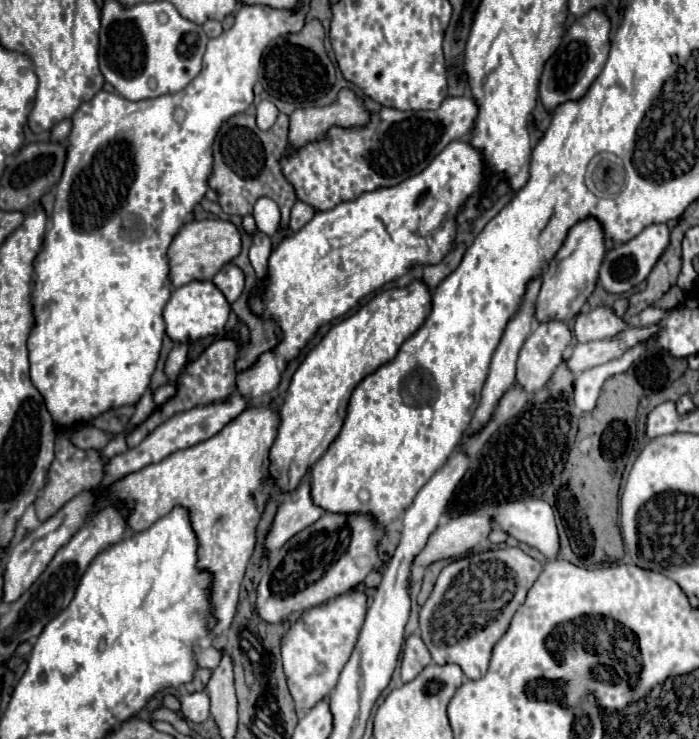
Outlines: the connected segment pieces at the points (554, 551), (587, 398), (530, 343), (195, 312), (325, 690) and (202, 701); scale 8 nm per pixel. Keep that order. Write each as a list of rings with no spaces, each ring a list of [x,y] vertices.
[[[521,500],[505,504],[493,514],[493,520],[509,536],[517,538],[521,544],[537,548],[545,558],[553,560],[559,556],[555,516],[545,500]]]
[[[645,346],[631,348],[631,352],[625,352],[619,360],[611,360],[603,366],[595,366],[595,368],[581,372],[575,378],[575,404],[577,404],[577,408],[581,412],[593,412],[603,382],[615,374],[625,372],[629,368],[629,364],[635,362],[643,354],[643,350],[645,350]]]
[[[563,322],[537,324],[519,352],[517,386],[529,394],[543,388],[561,364],[571,338],[569,326]]]
[[[193,280],[189,284],[173,290],[173,294],[165,306],[163,318],[165,318],[167,334],[175,342],[195,342],[209,334],[219,334],[225,328],[225,322],[229,318],[229,302],[213,282]]]
[[[359,590],[343,594],[325,606],[313,608],[303,614],[283,636],[281,656],[287,676],[287,686],[295,704],[317,704],[337,686],[337,678],[347,664],[359,630],[365,620],[367,596]]]
[[[207,690],[181,696],[181,714],[191,722],[205,722],[211,718],[211,700]]]

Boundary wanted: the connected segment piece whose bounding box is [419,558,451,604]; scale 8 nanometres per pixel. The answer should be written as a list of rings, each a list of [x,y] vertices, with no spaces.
[[[443,558],[443,560],[437,560],[437,562],[433,562],[431,566],[425,568],[423,586],[421,586],[421,592],[419,592],[419,604],[423,604],[423,602],[427,600],[427,596],[429,596],[431,588],[433,588],[433,584],[435,584],[435,580],[437,580],[437,576],[439,576],[439,572],[441,572],[443,566],[447,566],[449,562],[451,562],[449,558]]]

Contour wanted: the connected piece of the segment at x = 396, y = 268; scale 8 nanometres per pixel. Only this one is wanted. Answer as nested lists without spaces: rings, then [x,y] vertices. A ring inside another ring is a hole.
[[[455,140],[439,156],[435,156],[435,160],[417,176],[411,176],[393,188],[367,192],[359,196],[355,202],[343,202],[331,210],[315,212],[313,220],[307,222],[299,232],[283,238],[281,244],[269,256],[271,280],[267,286],[263,286],[263,298],[251,300],[251,308],[255,314],[271,316],[283,328],[281,348],[277,346],[273,352],[263,354],[251,370],[239,374],[237,392],[249,398],[251,402],[269,396],[277,388],[285,364],[299,354],[299,350],[313,338],[321,324],[327,324],[333,318],[347,314],[357,304],[357,300],[381,288],[383,284],[395,280],[397,276],[403,276],[409,270],[409,266],[441,262],[441,258],[451,250],[457,234],[457,212],[471,194],[481,190],[481,186],[483,158],[479,150],[471,148],[467,142]]]

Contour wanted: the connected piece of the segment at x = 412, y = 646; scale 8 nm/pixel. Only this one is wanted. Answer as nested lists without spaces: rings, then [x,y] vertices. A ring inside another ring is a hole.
[[[411,634],[411,636],[405,640],[405,648],[403,648],[401,680],[403,680],[403,682],[413,680],[429,662],[431,662],[431,654],[427,652],[421,636]]]

